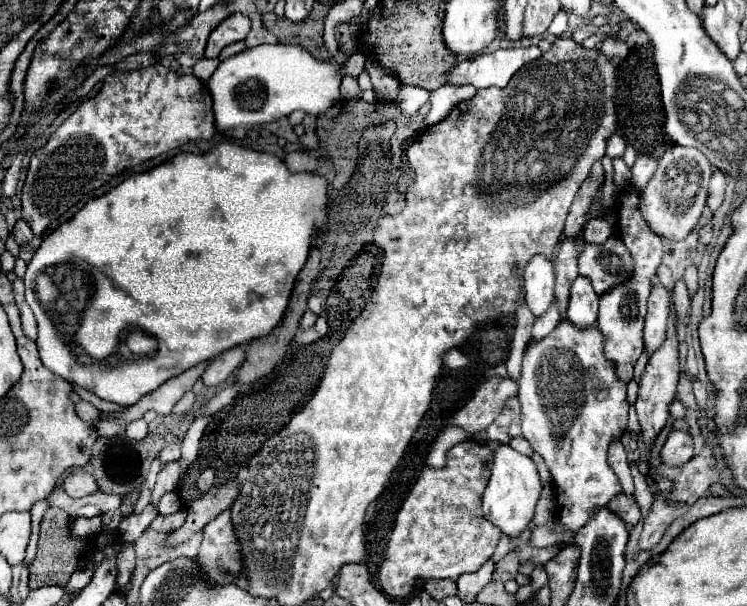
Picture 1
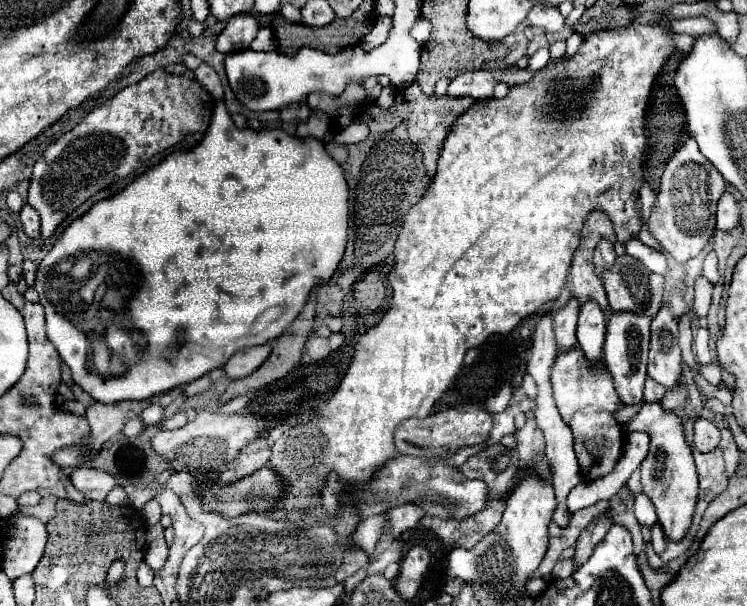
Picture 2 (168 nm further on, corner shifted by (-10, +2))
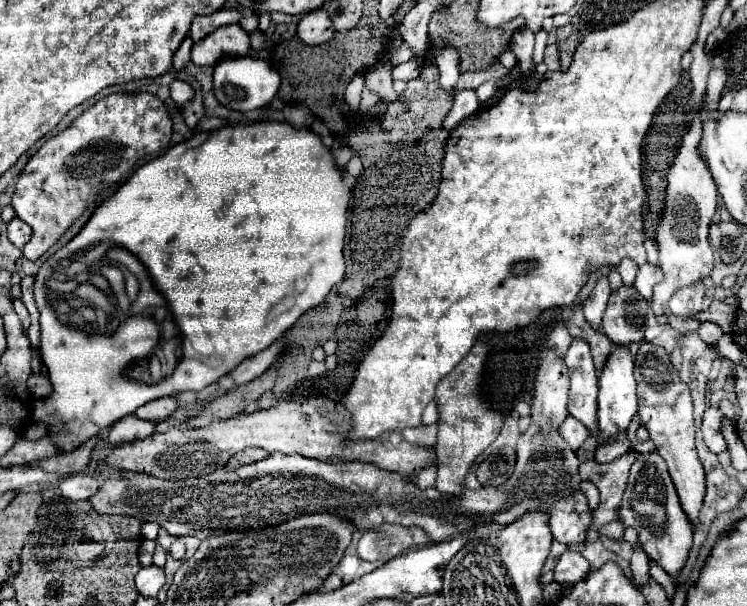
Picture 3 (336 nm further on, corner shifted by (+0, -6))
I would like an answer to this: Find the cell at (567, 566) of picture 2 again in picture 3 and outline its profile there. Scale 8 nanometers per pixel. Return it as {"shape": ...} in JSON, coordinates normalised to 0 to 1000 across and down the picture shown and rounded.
{"shape":[[[760,906],[747,926],[742,939],[742,952],[744,952],[744,962],[750,965],[768,965],[779,959],[790,942],[793,942],[790,929],[779,916]]]}

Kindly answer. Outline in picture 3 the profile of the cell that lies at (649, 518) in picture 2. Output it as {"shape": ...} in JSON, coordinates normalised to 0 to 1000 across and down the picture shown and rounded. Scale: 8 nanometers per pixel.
{"shape":[[[854,899],[851,906],[849,906],[849,916],[846,916],[846,922],[843,922],[843,942],[846,942],[846,962],[854,969],[854,972],[859,972],[867,959],[870,959],[870,946],[867,946],[867,919],[865,919],[865,913],[862,913],[862,906],[859,906],[859,899]]]}

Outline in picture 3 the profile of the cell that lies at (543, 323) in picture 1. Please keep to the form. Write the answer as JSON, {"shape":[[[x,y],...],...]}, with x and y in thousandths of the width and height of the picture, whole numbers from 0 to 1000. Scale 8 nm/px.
{"shape":[[[570,701],[565,708],[541,708],[538,711],[541,724],[549,731],[568,731],[568,734],[581,734],[584,731],[584,701]]]}

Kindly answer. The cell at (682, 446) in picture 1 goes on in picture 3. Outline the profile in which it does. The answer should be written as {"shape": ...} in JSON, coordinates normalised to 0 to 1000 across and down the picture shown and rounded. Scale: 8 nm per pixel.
{"shape":[[[948,672],[942,678],[942,695],[940,695],[940,715],[945,724],[945,734],[953,741],[953,748],[967,748],[972,744],[972,728],[967,721],[967,678],[961,672]]]}

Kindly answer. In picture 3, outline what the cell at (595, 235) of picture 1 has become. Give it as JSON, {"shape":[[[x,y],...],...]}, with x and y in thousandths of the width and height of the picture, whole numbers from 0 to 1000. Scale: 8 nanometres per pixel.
{"shape":[[[806,457],[798,467],[793,487],[782,497],[782,523],[795,540],[795,546],[806,543],[806,520],[811,513],[814,493],[817,493],[817,470],[814,470],[814,460]]]}

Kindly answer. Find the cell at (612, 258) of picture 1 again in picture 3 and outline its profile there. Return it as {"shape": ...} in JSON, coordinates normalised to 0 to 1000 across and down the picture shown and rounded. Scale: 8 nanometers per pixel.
{"shape":[[[830,474],[814,497],[806,546],[825,569],[857,566],[862,559],[870,503],[857,490],[851,474]]]}

